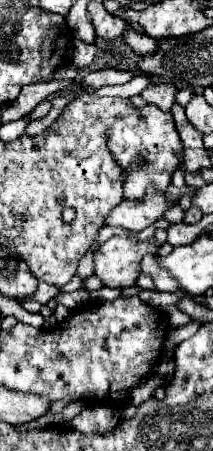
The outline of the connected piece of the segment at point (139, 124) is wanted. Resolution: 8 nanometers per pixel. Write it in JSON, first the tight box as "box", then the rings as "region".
{"box":[107,104,183,200],"region":[[[151,104],[145,108],[137,108],[127,118],[115,120],[113,128],[107,134],[107,142],[115,160],[121,164],[121,168],[127,174],[127,180],[125,180],[127,200],[143,198],[147,186],[165,190],[167,184],[171,182],[173,172],[181,164],[181,156],[183,156],[183,146],[175,130],[171,112],[163,112],[161,108],[155,108]]]}

